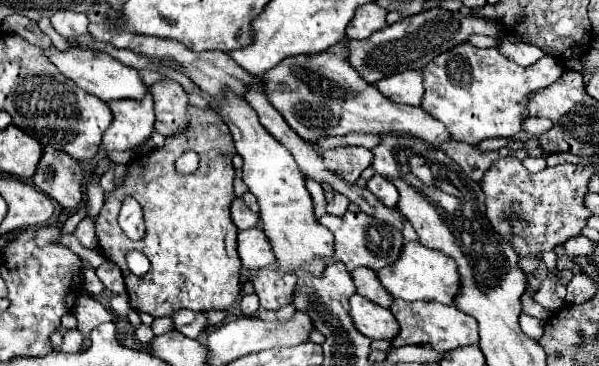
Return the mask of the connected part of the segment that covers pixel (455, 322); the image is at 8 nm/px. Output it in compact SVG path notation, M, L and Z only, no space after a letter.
M394 300L390 306L390 312L396 316L400 324L398 336L392 340L392 348L400 348L406 344L428 344L436 350L454 350L468 344L478 344L478 322L458 310L456 306L444 306L436 302L402 302Z

